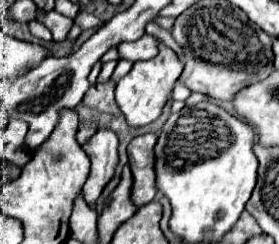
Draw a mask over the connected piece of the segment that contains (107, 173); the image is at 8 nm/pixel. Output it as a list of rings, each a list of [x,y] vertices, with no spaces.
[[[99,127],[97,133],[89,139],[89,143],[83,145],[83,149],[91,159],[91,171],[89,171],[89,179],[85,181],[83,195],[87,203],[95,203],[103,187],[113,177],[115,165],[119,161],[117,159],[117,135],[107,127]]]

